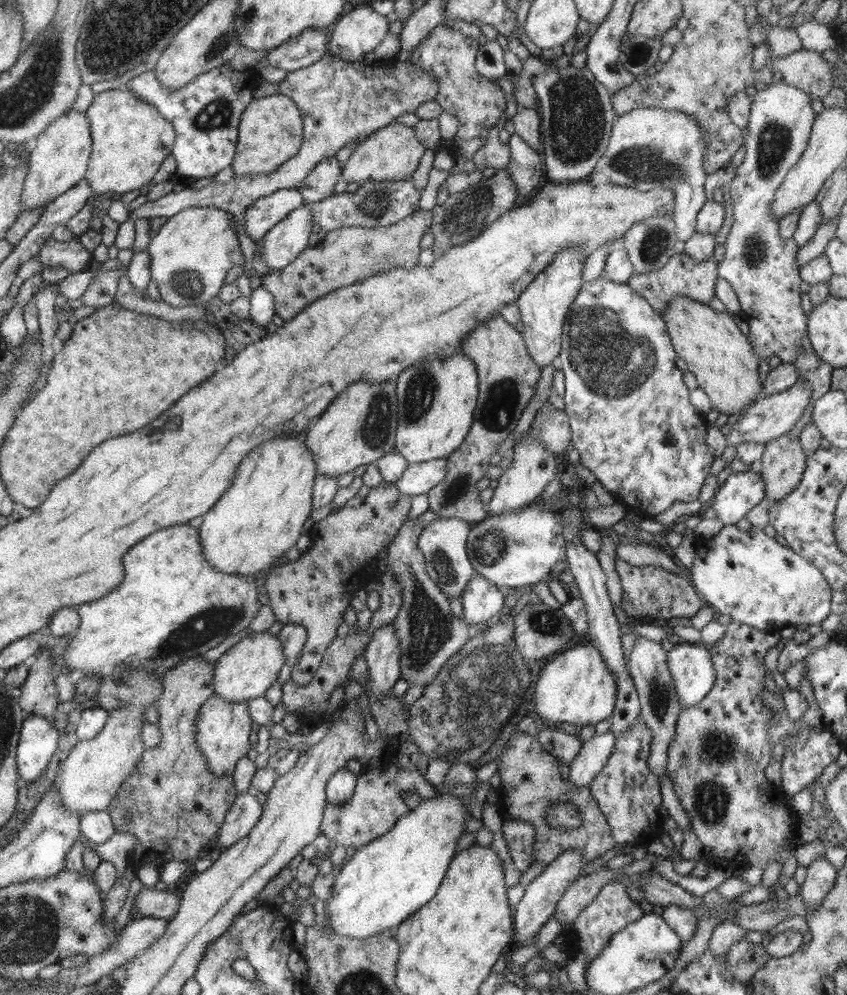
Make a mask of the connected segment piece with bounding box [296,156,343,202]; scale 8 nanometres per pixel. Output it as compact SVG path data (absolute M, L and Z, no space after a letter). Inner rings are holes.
M335 156L319 162L296 188L305 202L320 202L333 195L334 186L342 178L342 169Z

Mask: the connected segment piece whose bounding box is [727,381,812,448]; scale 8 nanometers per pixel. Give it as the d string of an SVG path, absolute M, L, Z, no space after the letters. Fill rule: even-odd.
M796 381L790 388L782 392L762 396L760 401L748 406L746 413L734 423L730 434L727 436L727 445L736 448L738 444L746 442L758 442L764 446L768 442L774 442L776 438L787 434L796 426L796 422L804 416L804 410L808 408L810 398L812 398L811 387L800 381Z

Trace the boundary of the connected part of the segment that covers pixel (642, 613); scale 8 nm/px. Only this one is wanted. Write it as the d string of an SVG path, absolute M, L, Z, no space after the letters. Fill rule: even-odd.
M618 557L615 566L623 590L619 606L630 616L664 618L666 621L675 616L691 619L705 603L688 577L678 577L660 567L633 566Z

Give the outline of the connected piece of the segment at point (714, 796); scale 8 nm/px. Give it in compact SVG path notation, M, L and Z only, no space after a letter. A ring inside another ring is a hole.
M732 621L726 627L722 640L708 648L716 680L698 706L681 708L676 732L669 744L667 775L682 808L688 814L694 834L704 846L701 855L707 860L708 870L720 868L734 874L744 867L760 866L767 870L768 877L775 879L783 887L790 877L794 877L794 872L800 865L794 857L797 820L800 816L791 814L783 790L777 788L774 782L767 781L764 776L764 769L772 761L774 743L768 735L772 711L760 695L765 689L764 676L767 671L764 656L769 648L778 647L780 640L779 630L761 631ZM788 849L791 855L784 863L778 864L774 854Z

